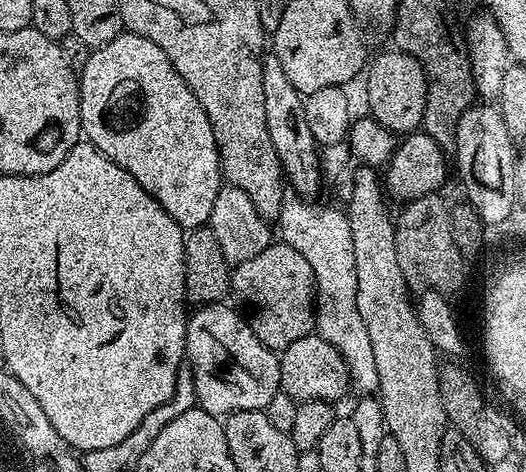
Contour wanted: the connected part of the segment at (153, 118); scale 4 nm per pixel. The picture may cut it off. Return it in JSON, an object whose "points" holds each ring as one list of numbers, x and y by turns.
{"points":[[122,32,111,44,103,44,90,53,87,64,79,71,79,85,81,129,90,144,126,170,181,227,206,225,223,185,215,132,191,88,183,84,183,76,163,56,163,48,138,34]]}

